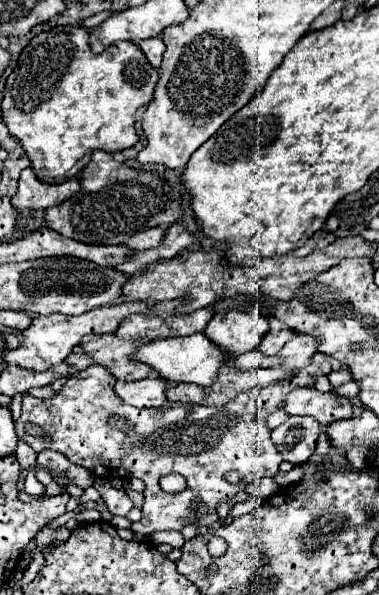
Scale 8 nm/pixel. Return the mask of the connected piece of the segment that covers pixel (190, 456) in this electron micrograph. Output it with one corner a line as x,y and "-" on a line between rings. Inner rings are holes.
89,365
87,369
75,373
73,377
69,377
61,389
61,393
57,393
51,399
35,399
29,393
23,397
23,413
17,419
17,435
21,439
25,439
37,453
43,447
61,451
71,463
77,463
85,469
91,469
95,475
99,477
119,477
119,473
127,473
129,477
139,477
141,481
145,481
145,503
143,503
143,517
139,523
133,525
135,533
141,535
151,535
155,531
181,531
187,525
205,525
205,527
213,527
213,523
217,523
219,515
217,515
217,505
225,503
229,499
233,499
241,489
247,487
249,481
261,479
261,477
273,477
279,471
279,465
283,461
283,457
279,455
279,451
275,449
275,445
271,443
271,429
267,427
267,417
283,407
283,399
295,389
301,387
299,383
294,384
294,375
286,377
277,383
272,383
265,389
253,389
247,393
241,393
239,397
235,397
231,403
223,405
223,407
205,407
205,405
193,405
193,403
167,403
165,407
159,409
137,409
131,407
127,403
123,403
119,399
119,395
115,395
113,385
115,385
115,375
111,375
111,371
107,371
107,367
99,367
99,365
-
113,411
119,411
121,415
129,417
135,423
135,431
133,433
121,433
121,431
113,431
107,425
107,419
-
25,423
33,423
45,429
45,439
43,437
33,437
31,433
25,431
-
227,471
237,471
241,475
239,483
229,483
225,481
225,473
-
161,473
181,473
187,479
187,489
181,493
165,493
159,487
159,477
-
195,501
203,501
209,507
207,517
197,519
191,513
191,505

